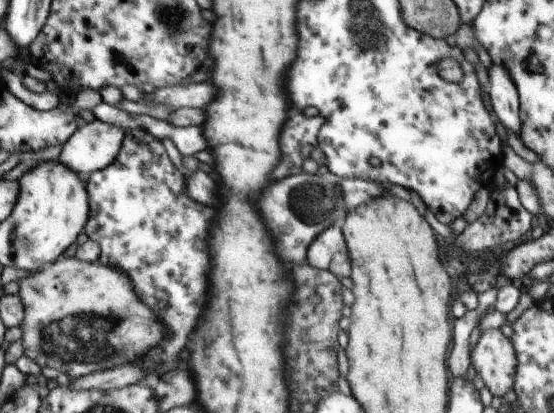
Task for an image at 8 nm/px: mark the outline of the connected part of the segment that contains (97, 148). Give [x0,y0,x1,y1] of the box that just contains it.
[58,119,124,185]

